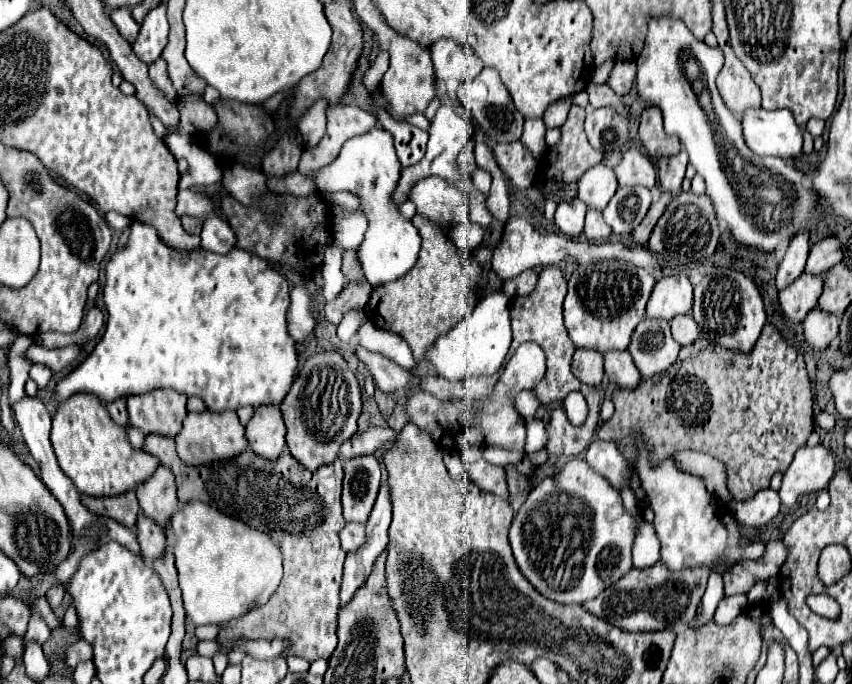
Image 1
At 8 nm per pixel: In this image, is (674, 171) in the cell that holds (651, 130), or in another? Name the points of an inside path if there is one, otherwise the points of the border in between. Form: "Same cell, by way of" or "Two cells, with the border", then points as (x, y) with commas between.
Two cells, with the border (656, 162), (660, 160), (660, 158), (675, 156), (679, 151), (681, 151), (682, 148)

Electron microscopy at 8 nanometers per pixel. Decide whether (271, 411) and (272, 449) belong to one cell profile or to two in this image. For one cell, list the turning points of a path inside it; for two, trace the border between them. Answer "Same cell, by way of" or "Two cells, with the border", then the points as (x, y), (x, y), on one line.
Same cell, by way of (271, 448)

